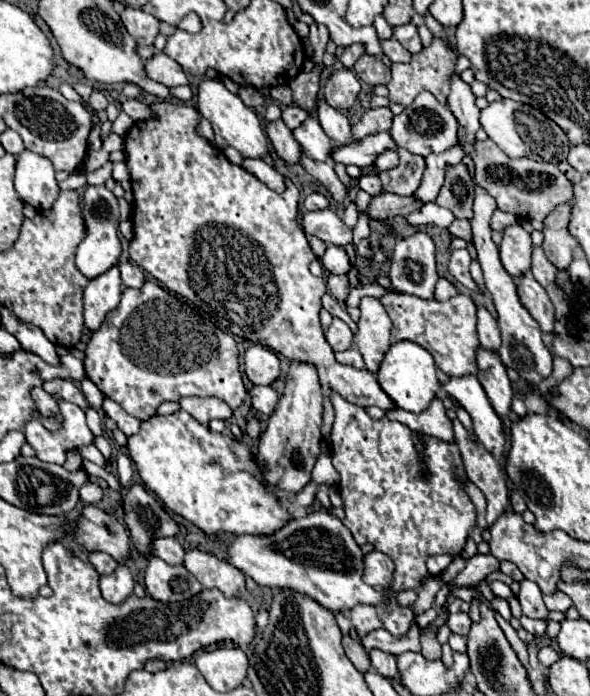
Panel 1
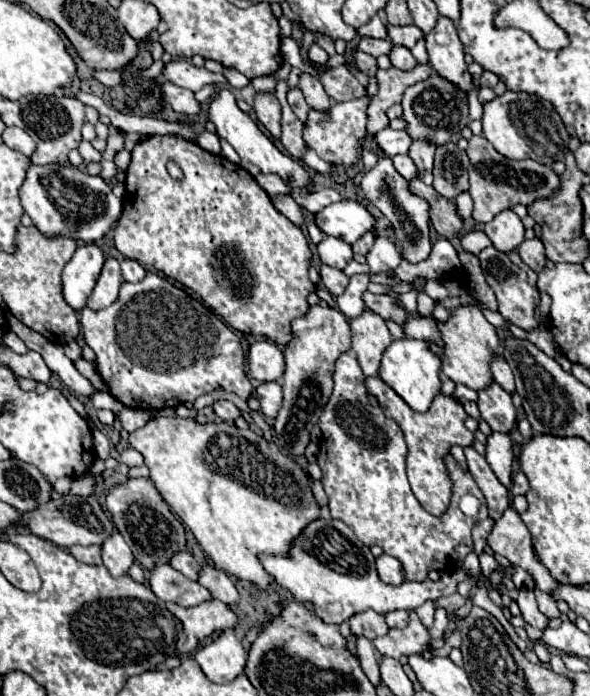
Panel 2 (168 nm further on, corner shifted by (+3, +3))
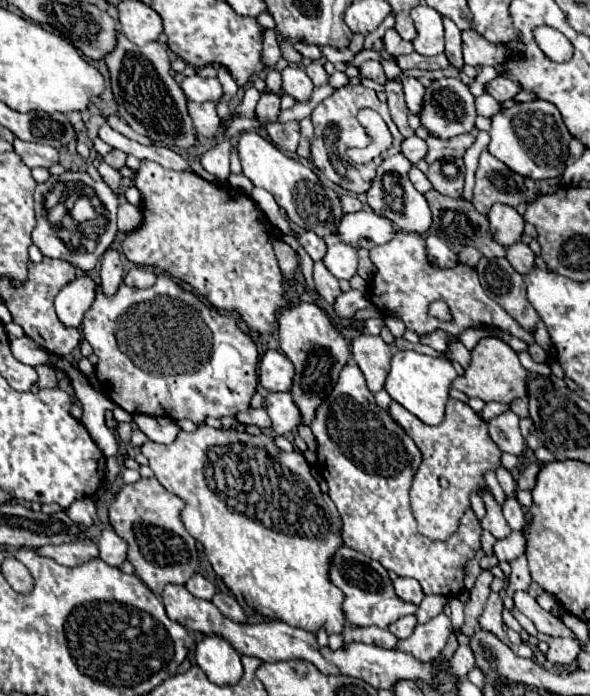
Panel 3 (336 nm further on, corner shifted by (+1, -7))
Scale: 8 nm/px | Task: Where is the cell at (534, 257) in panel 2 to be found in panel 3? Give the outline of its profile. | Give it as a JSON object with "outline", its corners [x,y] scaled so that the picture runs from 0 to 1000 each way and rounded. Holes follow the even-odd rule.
{"outline":[[[876,346],[876,349],[869,349],[869,352],[863,352],[859,355],[859,366],[856,366],[856,372],[869,381],[869,386],[876,389],[876,392],[883,392],[883,395],[890,395],[890,392],[897,392],[900,386],[903,386],[903,375],[907,375],[907,366],[903,366],[903,361],[890,352],[890,349],[883,349],[883,346]]]}

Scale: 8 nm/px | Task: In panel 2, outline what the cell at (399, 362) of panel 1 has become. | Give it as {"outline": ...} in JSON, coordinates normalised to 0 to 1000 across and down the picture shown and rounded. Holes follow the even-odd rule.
{"outline":[[[680,487],[666,490],[646,516],[642,527],[642,542],[707,593],[720,593],[734,576],[734,570],[744,565],[747,547],[744,547],[744,530],[747,530],[747,516],[737,513],[720,490],[707,487]]]}

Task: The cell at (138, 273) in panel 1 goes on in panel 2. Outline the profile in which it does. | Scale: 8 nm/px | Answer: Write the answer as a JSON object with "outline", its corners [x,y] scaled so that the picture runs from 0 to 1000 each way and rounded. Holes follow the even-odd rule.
{"outline":[[[208,372],[208,375],[205,375],[205,395],[208,395],[212,404],[222,404],[222,407],[239,404],[239,401],[246,398],[246,392],[249,392],[249,389],[242,386],[239,378],[232,378],[232,375],[225,375],[225,372]]]}

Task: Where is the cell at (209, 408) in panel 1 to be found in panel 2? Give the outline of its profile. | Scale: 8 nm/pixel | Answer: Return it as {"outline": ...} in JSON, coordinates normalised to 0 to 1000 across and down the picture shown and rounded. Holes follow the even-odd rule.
{"outline":[[[368,573],[361,582],[358,582],[358,588],[361,588],[361,593],[368,596],[368,599],[375,599],[378,605],[398,605],[408,593],[405,593],[405,588],[392,579],[392,576],[385,576],[385,573]]]}

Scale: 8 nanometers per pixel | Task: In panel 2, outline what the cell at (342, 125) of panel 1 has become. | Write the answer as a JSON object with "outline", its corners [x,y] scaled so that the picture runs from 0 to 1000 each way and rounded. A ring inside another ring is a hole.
{"outline":[[[514,105],[510,114],[507,114],[507,125],[510,125],[510,131],[517,136],[517,145],[520,145],[520,151],[527,157],[537,157],[544,162],[554,162],[561,157],[561,142],[551,134],[547,122],[541,119],[541,114],[527,111],[524,105]]]}

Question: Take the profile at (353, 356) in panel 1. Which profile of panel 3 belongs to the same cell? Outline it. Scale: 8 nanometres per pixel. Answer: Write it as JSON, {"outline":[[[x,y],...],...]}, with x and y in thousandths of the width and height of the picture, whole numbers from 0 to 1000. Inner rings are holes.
{"outline":[[[598,519],[581,527],[554,582],[537,588],[527,619],[537,631],[541,674],[558,694],[558,714],[581,746],[585,783],[642,806],[676,829],[707,832],[720,855],[775,858],[785,849],[788,809],[815,786],[815,751],[795,731],[775,766],[754,780],[731,777],[703,763],[693,703],[707,680],[710,645],[663,596],[636,579],[612,530]]]}

